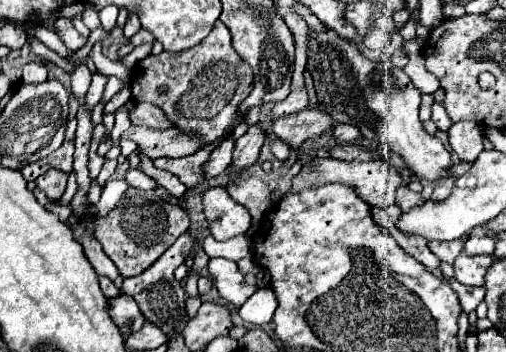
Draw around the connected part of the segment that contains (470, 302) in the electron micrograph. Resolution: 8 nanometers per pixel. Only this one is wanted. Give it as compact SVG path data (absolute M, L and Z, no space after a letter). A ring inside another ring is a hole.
M450 280L450 284L452 284L454 292L458 295L462 310L466 312L466 314L473 311L474 308L484 300L486 294L484 286L465 286L463 284L458 284L458 282L454 282L454 280Z

